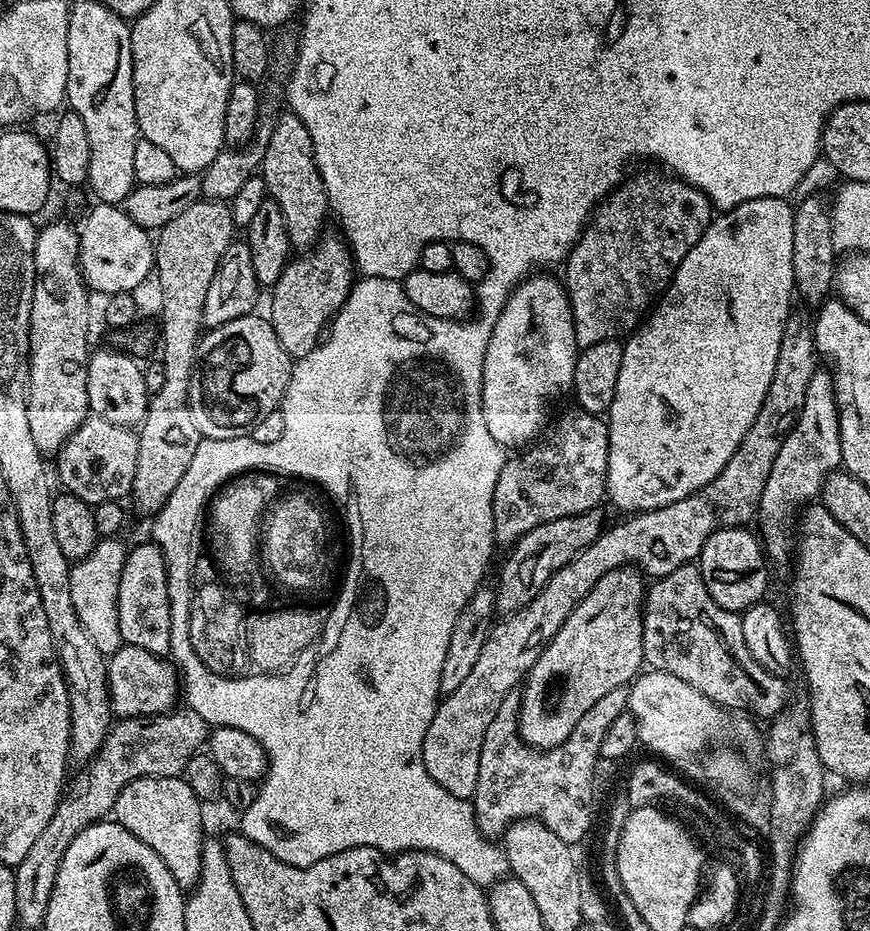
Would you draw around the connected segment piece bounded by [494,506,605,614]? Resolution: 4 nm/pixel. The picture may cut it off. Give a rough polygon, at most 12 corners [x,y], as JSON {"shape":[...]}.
{"shape":[[603,507],[534,526],[511,545],[497,613],[522,610],[598,539]]}

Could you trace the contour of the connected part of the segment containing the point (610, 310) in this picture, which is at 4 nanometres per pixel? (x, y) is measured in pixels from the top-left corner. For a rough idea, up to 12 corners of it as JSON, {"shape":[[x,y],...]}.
{"shape":[[675,175],[597,204],[562,280],[580,348],[631,333],[714,219]]}

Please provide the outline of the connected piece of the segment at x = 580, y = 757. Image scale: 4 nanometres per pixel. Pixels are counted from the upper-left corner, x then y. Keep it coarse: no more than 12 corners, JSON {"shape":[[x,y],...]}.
{"shape":[[627,687],[561,745],[520,736],[521,693],[490,721],[470,797],[480,833],[537,820],[576,846],[592,828],[602,738]]}

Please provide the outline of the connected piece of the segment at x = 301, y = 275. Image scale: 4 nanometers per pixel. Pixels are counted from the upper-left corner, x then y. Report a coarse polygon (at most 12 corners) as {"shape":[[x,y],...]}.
{"shape":[[321,235],[272,285],[272,329],[307,356],[347,302],[352,252]]}

